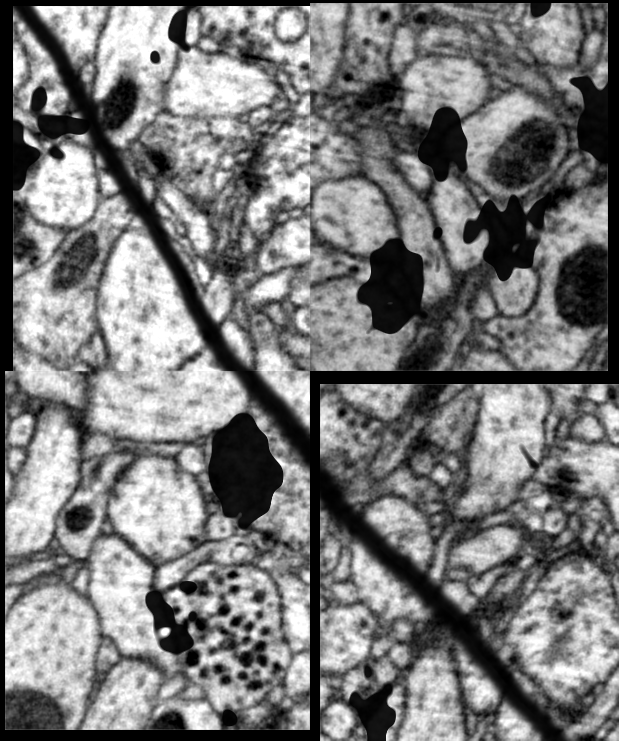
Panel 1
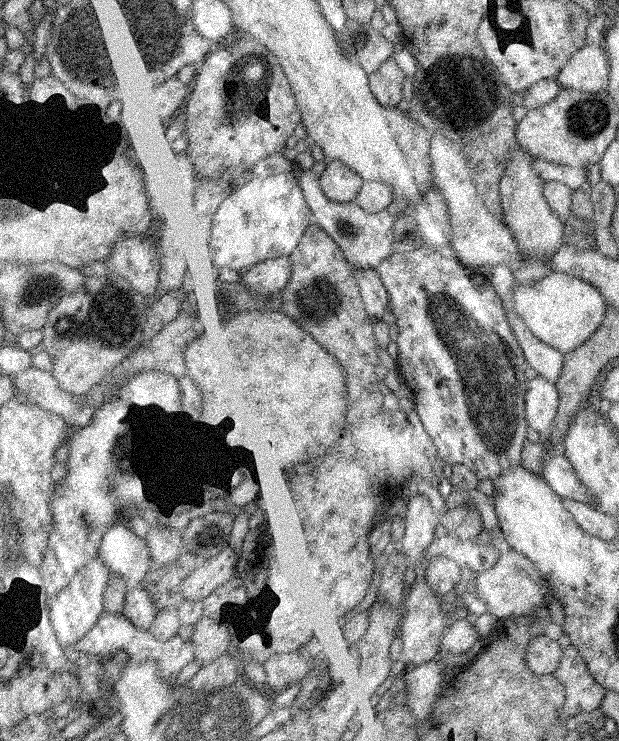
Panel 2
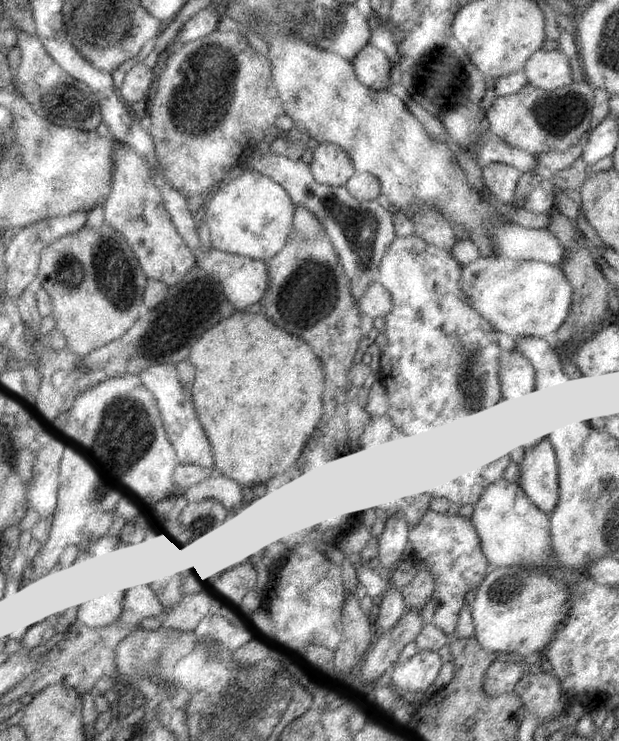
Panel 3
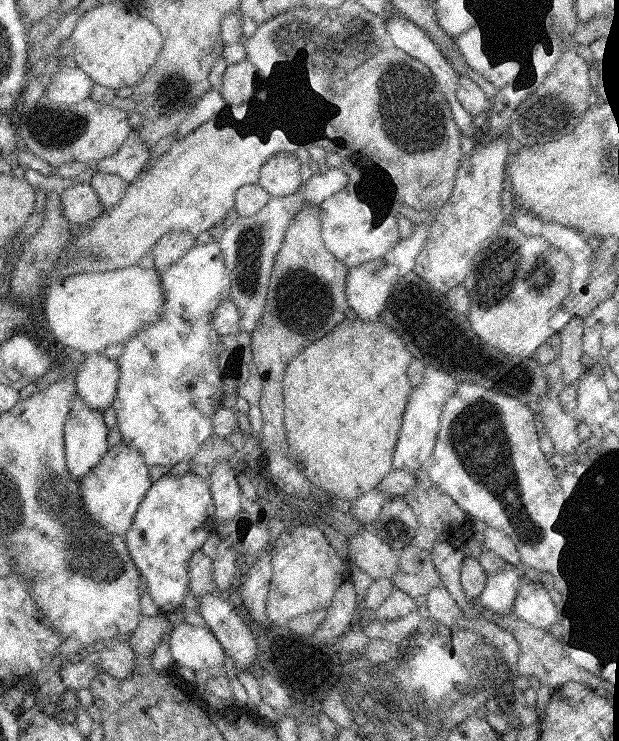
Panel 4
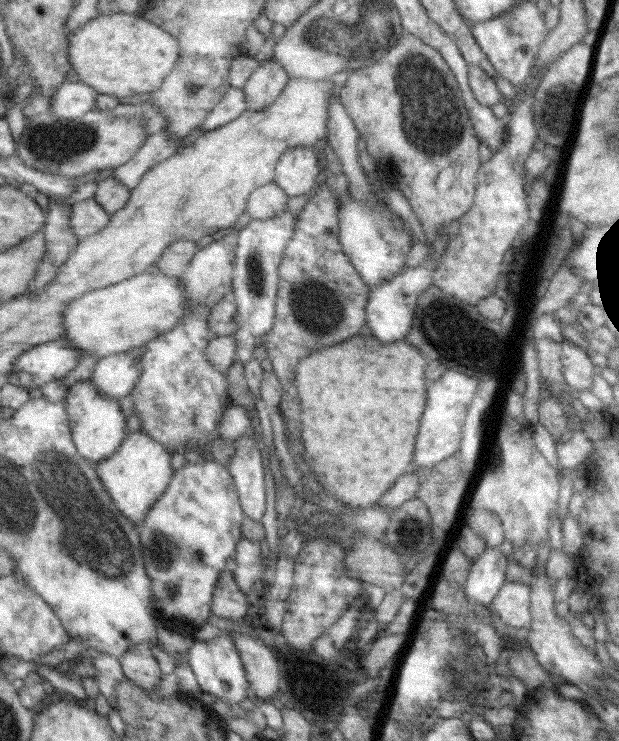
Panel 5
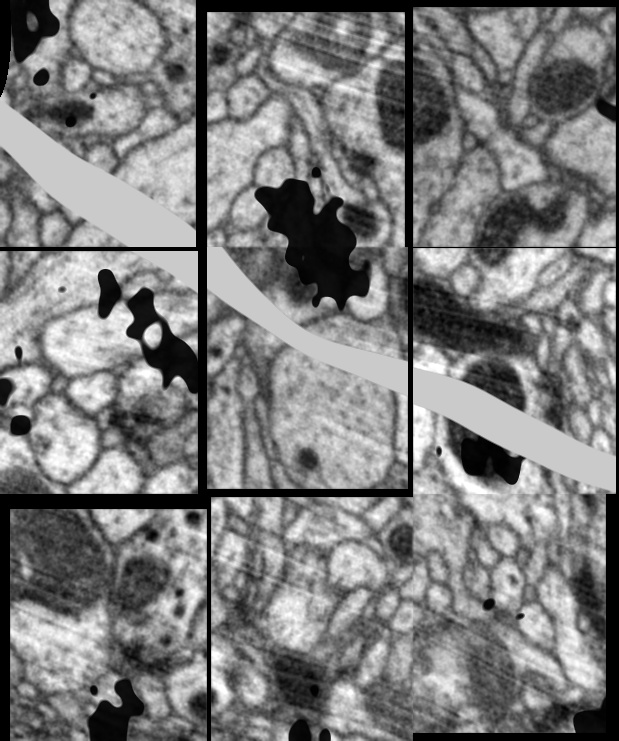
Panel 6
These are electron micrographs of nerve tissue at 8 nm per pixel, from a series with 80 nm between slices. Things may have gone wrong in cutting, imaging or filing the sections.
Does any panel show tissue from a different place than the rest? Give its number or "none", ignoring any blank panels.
1

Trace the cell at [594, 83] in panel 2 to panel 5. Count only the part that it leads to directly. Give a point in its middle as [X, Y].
[72, 100]

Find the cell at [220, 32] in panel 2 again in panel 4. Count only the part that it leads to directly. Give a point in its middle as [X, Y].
[457, 11]

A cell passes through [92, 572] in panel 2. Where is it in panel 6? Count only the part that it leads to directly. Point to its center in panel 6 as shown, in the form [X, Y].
[535, 623]

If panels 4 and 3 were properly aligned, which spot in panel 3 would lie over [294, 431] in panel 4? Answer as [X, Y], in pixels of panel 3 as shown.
[312, 415]

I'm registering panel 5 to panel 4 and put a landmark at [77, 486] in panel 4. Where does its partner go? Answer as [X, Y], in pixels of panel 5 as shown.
[87, 479]

